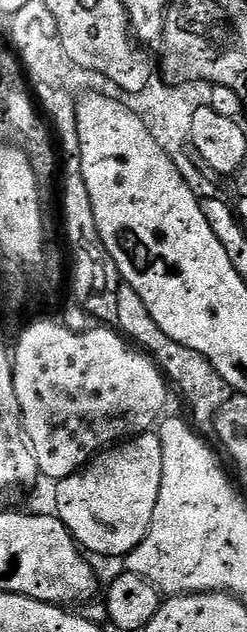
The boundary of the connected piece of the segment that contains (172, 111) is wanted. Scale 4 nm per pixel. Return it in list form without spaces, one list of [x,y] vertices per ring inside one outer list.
[[[153,77],[149,85],[138,94],[130,94],[120,88],[118,84],[109,83],[108,94],[113,101],[119,101],[128,106],[133,113],[141,118],[156,144],[171,156],[177,156],[192,140],[192,128],[195,122],[195,114],[202,104],[210,104],[213,100],[215,85],[206,80],[194,80],[191,83],[176,85],[167,84],[159,77]]]

